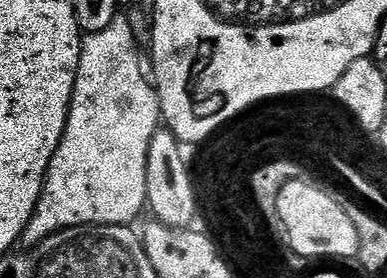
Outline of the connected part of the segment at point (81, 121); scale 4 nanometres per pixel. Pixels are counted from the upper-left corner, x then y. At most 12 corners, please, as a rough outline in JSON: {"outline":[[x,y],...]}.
{"outline":[[126,17],[84,38],[24,248],[145,211],[159,93]]}

